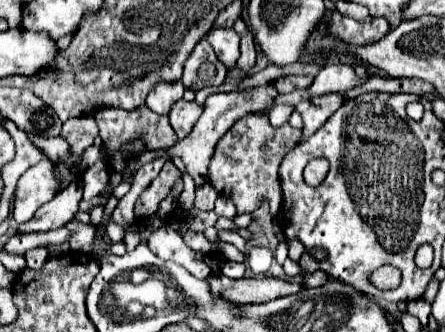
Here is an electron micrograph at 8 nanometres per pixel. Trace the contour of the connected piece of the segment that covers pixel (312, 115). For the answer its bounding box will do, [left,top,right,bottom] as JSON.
[296,94,342,134]

